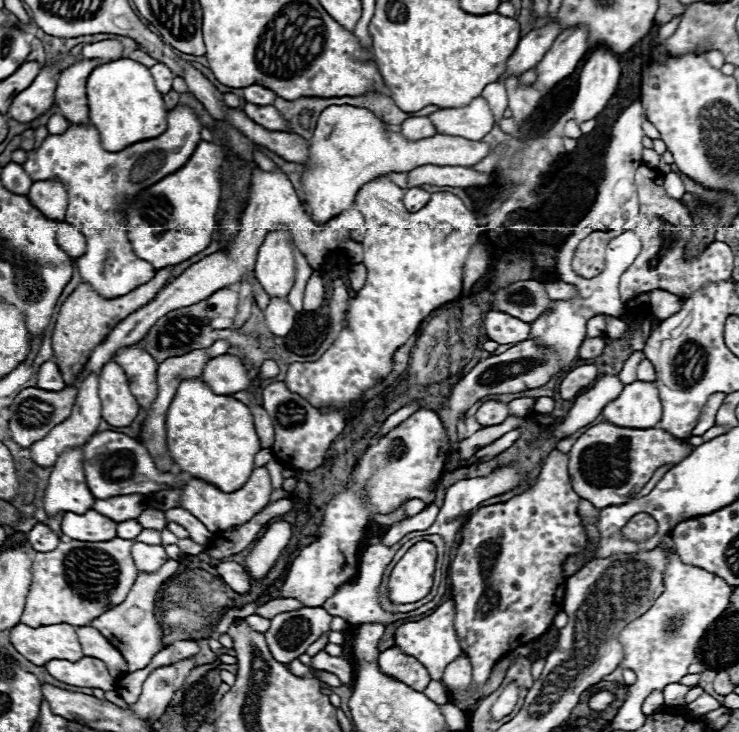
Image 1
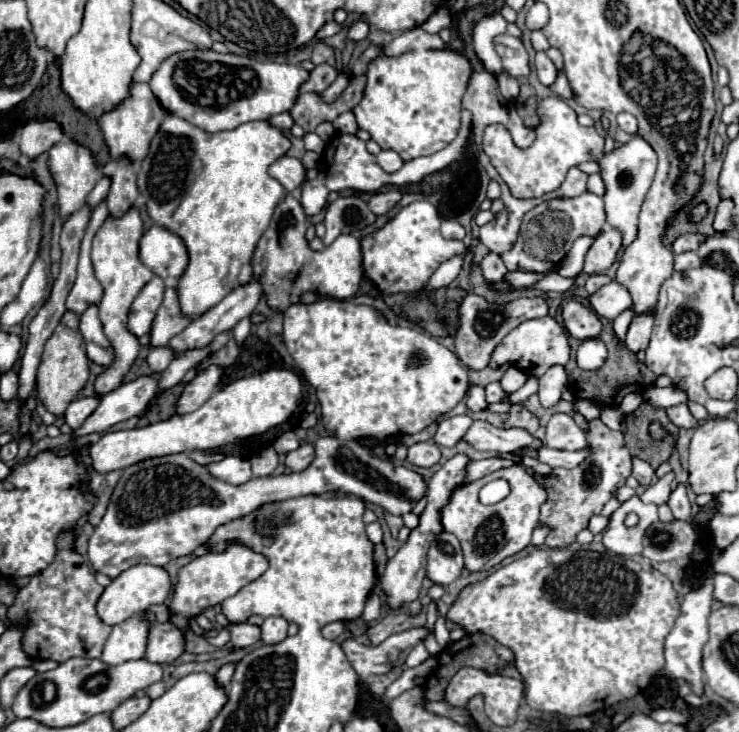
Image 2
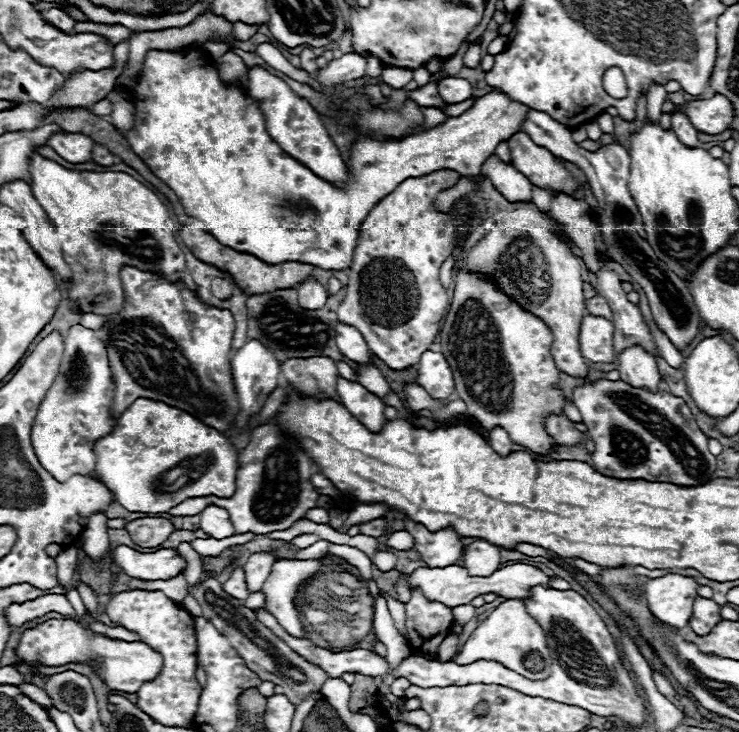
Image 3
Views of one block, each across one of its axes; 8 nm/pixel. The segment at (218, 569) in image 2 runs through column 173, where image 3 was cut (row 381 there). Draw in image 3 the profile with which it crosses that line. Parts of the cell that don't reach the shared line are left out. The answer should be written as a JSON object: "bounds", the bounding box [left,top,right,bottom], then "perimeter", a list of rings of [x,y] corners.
{"bounds":[572,380,716,486],"perimeter":[[[616,380],[588,382],[572,392],[572,402],[596,442],[594,468],[618,480],[670,482],[676,486],[702,486],[712,480],[716,456],[708,452],[708,438],[696,426],[682,398],[666,392],[646,392]]]}

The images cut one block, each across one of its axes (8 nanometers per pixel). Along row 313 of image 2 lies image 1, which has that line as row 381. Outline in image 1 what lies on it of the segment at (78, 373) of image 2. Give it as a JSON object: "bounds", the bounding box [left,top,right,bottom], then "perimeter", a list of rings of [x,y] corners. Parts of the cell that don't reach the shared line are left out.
{"bounds":[52,266,174,384],"perimeter":[[[174,266],[156,270],[156,276],[150,282],[134,288],[132,292],[128,292],[124,296],[112,298],[112,300],[110,298],[102,298],[86,282],[78,284],[78,288],[60,306],[60,322],[56,320],[56,326],[54,326],[54,332],[52,332],[54,360],[56,360],[58,368],[60,368],[66,384],[74,384],[76,382],[76,378],[78,378],[82,366],[86,364],[88,356],[92,354],[92,350],[106,340],[106,336],[112,332],[112,328],[118,322],[122,322],[126,316],[130,316],[130,312],[136,312],[138,308],[146,306],[166,286],[168,278],[172,276],[172,270],[174,270]]]}

